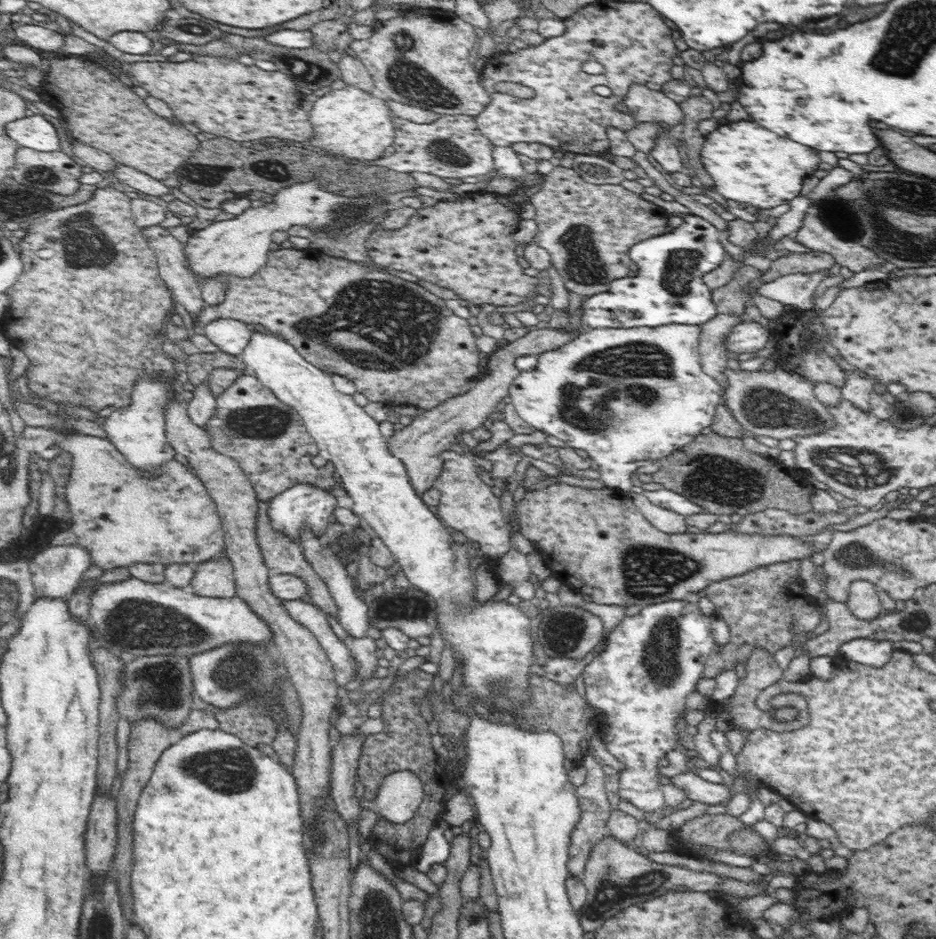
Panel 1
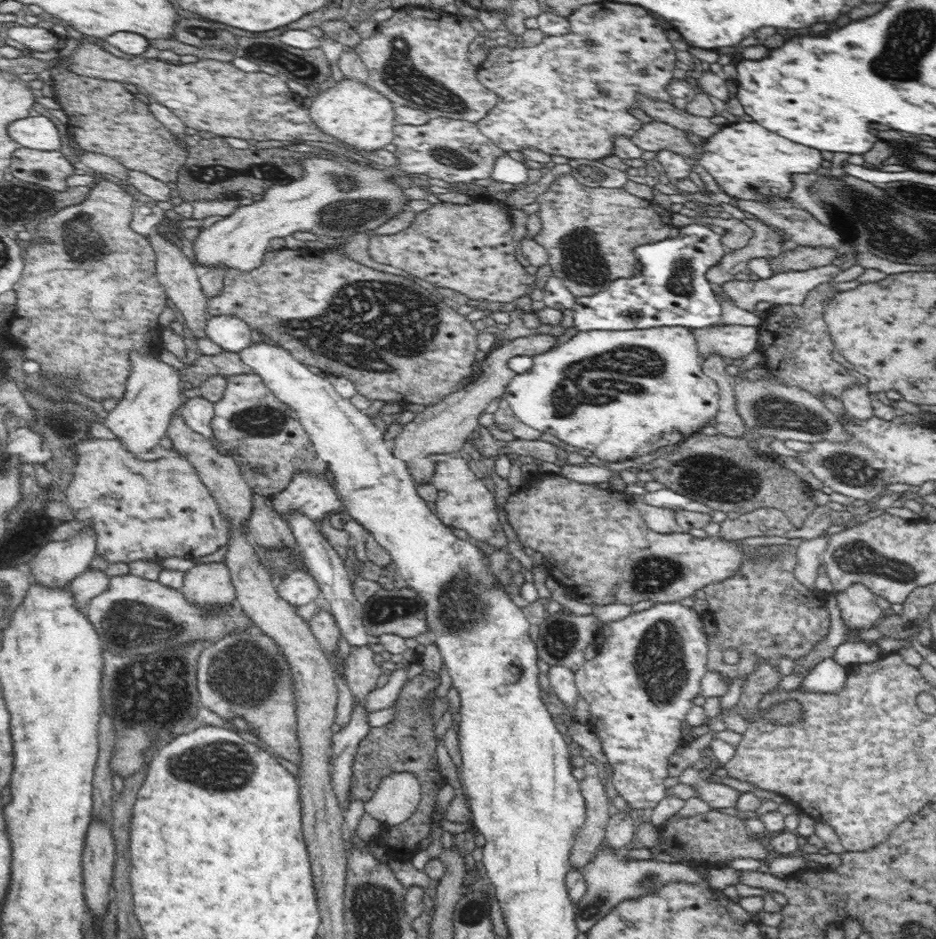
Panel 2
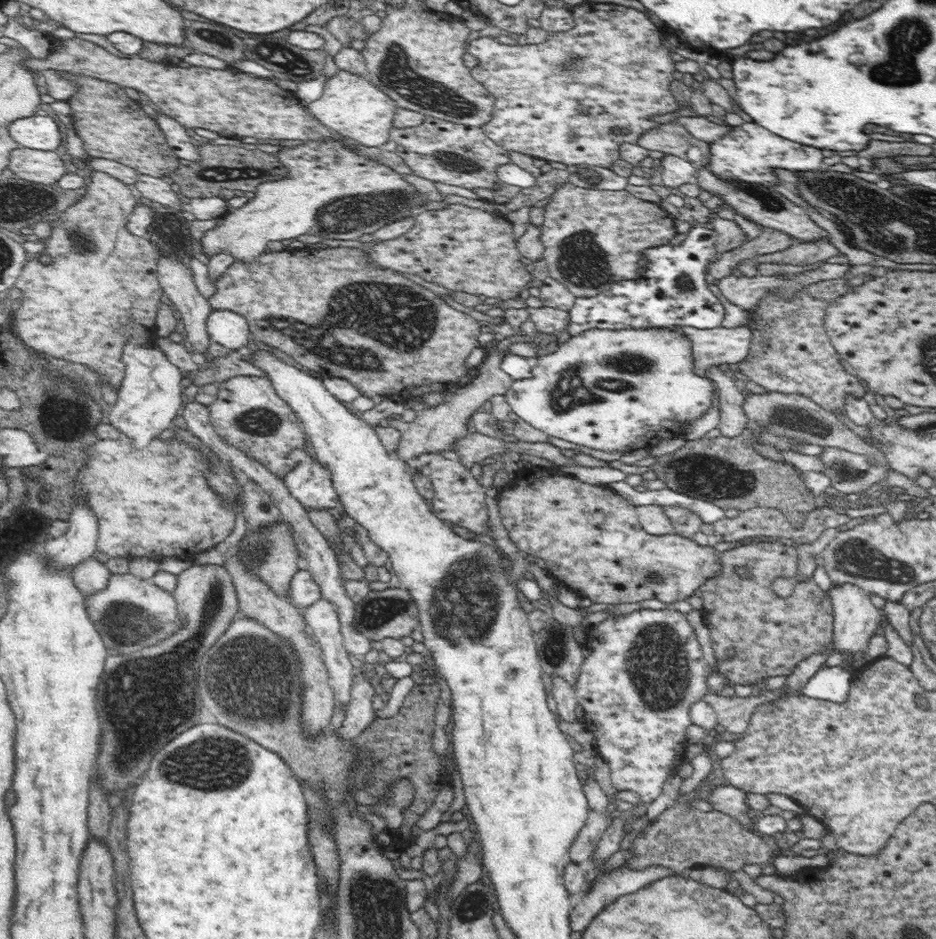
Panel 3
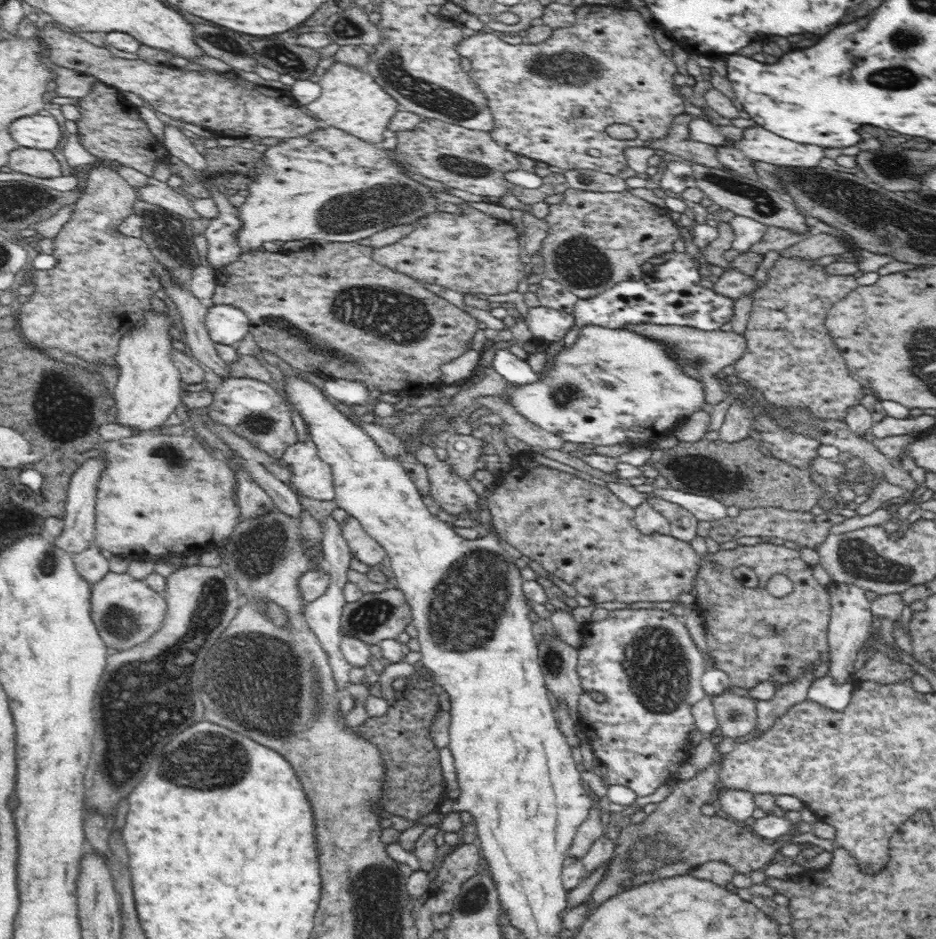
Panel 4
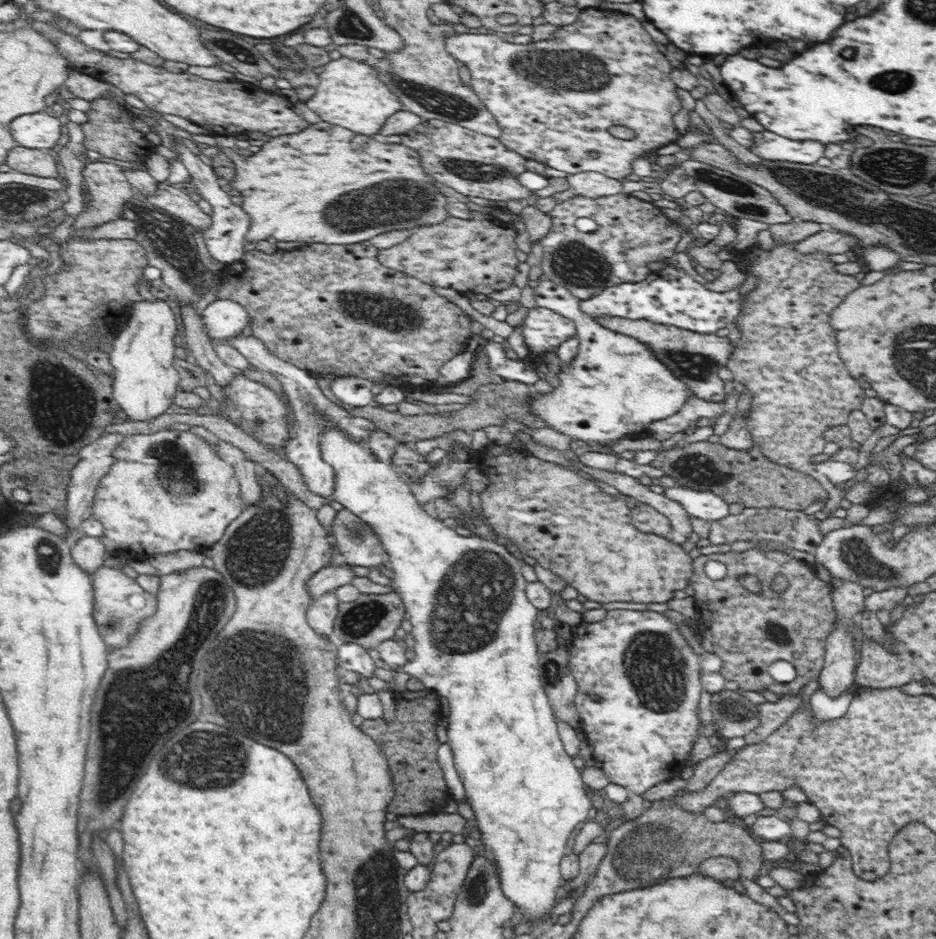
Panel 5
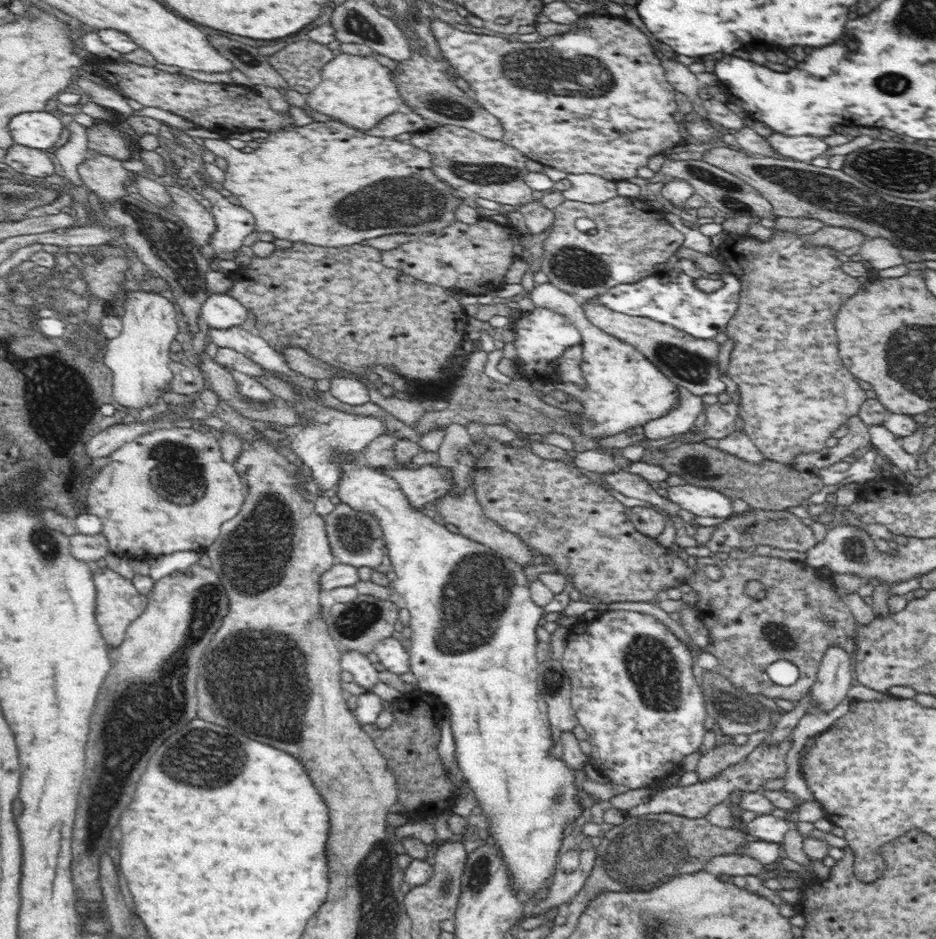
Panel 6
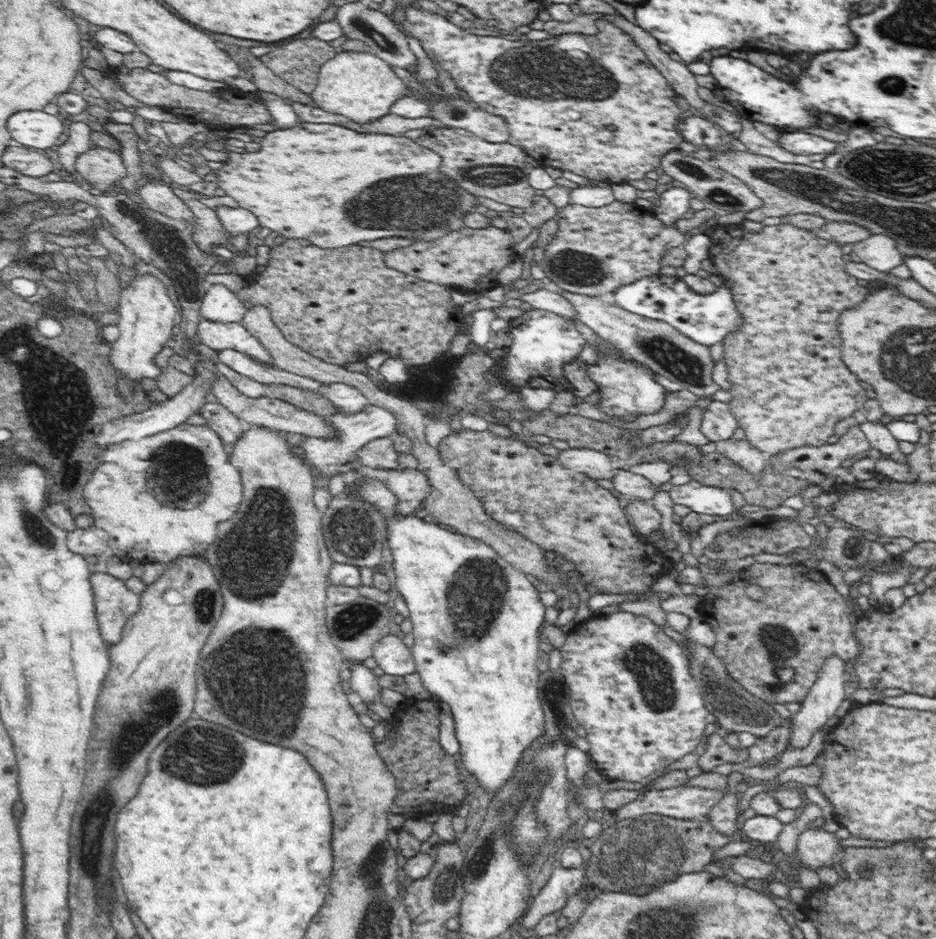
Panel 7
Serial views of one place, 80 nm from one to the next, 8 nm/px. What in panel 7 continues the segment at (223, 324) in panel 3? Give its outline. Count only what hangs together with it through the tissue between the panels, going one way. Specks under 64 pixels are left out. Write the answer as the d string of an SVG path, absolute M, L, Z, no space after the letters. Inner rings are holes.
M211 285L204 296L200 314L205 320L222 324L238 322L244 318L247 309L235 292L221 285Z

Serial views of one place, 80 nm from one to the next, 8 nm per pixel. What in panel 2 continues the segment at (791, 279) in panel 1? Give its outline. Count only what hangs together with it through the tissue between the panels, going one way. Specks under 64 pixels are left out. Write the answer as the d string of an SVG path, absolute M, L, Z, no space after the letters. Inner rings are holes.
M827 265L808 271L777 273L771 278L766 278L766 280L754 277L750 282L746 282L746 280L742 282L741 280L733 279L731 282L722 284L722 292L729 297L735 306L750 313L755 312L756 305L759 302L769 302L773 305L801 306L802 302L806 301L807 294L816 288L816 286L824 282L832 281L832 278L838 276L841 272L840 267Z

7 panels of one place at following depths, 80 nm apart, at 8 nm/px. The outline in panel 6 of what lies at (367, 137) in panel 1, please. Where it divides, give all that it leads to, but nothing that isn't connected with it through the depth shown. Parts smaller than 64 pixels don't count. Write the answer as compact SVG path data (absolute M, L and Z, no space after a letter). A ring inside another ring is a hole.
M344 53L335 56L321 68L321 81L306 95L306 102L310 109L362 132L374 128L386 116L403 110L406 106L387 67L378 63L372 56L354 56Z

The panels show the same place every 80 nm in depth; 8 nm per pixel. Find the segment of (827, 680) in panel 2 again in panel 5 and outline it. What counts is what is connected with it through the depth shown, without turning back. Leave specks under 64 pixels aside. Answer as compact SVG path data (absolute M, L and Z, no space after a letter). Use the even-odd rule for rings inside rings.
M817 689L810 697L813 722L820 724L826 720L843 718L849 710L853 695L846 689L842 694L832 697L824 689Z

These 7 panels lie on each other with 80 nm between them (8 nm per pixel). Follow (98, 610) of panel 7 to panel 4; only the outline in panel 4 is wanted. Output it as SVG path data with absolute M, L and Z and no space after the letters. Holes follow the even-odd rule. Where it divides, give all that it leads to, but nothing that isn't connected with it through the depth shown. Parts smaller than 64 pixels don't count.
M106 572L106 576L100 582L91 585L90 602L91 617L110 651L128 650L146 642L160 628L166 612L164 596L127 572Z

